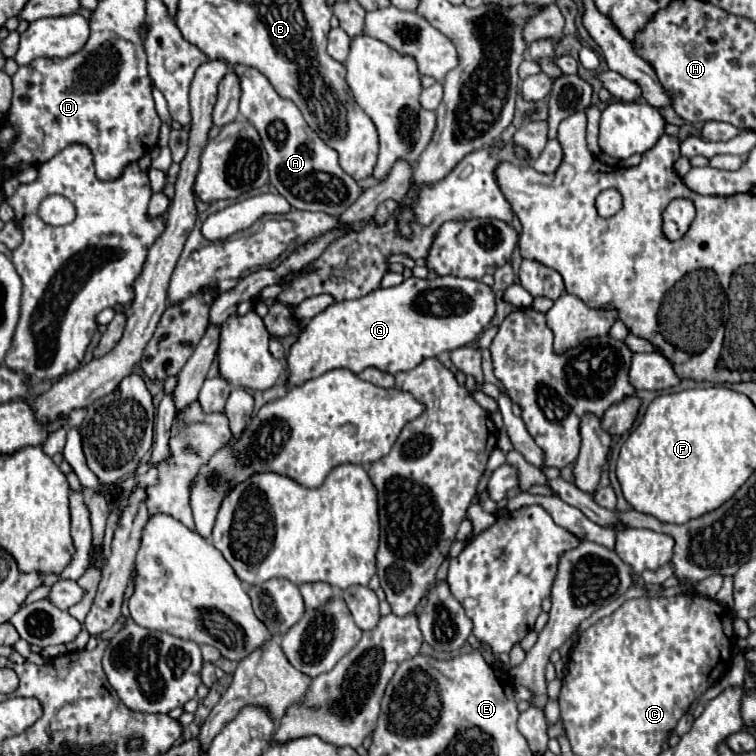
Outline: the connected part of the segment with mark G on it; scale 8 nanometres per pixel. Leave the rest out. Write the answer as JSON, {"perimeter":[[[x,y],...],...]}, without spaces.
{"perimeter":[[[410,277],[398,287],[376,289],[368,293],[364,299],[352,299],[344,303],[334,303],[326,307],[320,315],[312,317],[298,333],[298,339],[290,347],[288,353],[288,381],[286,385],[300,385],[308,379],[320,377],[322,373],[338,367],[346,367],[352,373],[360,373],[366,367],[376,367],[386,373],[410,371],[418,363],[428,357],[438,357],[444,351],[454,351],[472,343],[480,331],[490,323],[494,315],[494,293],[488,285],[476,279],[460,279],[460,277],[436,277],[436,279],[416,279]]]}

